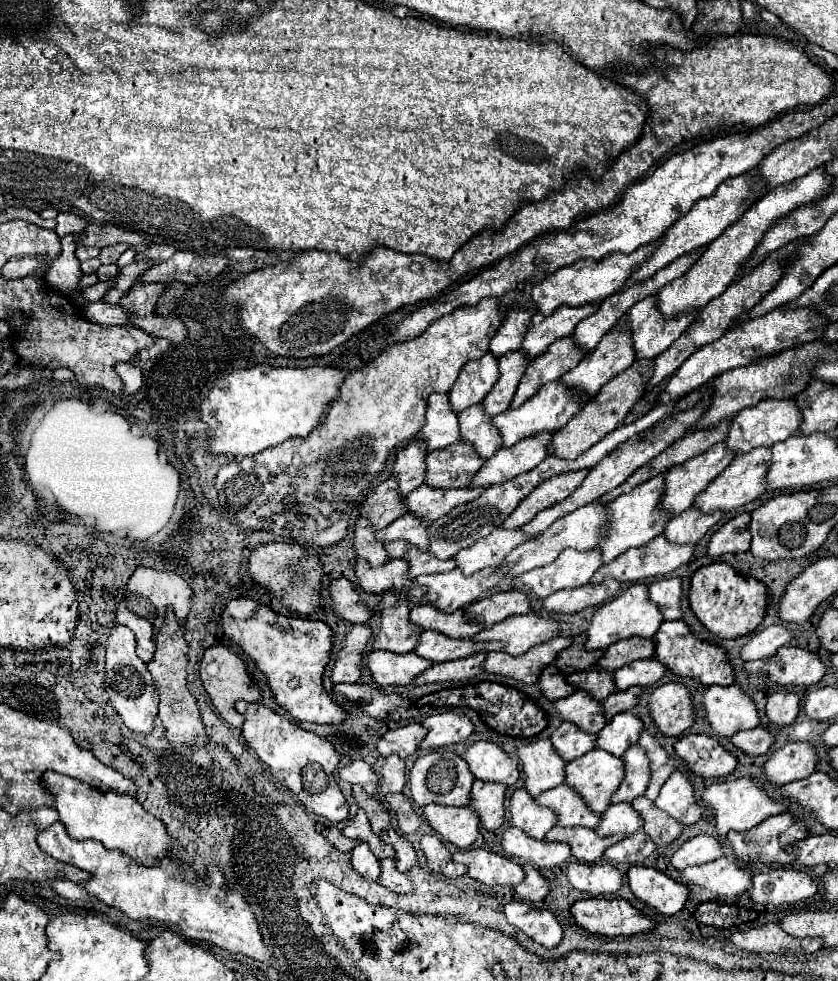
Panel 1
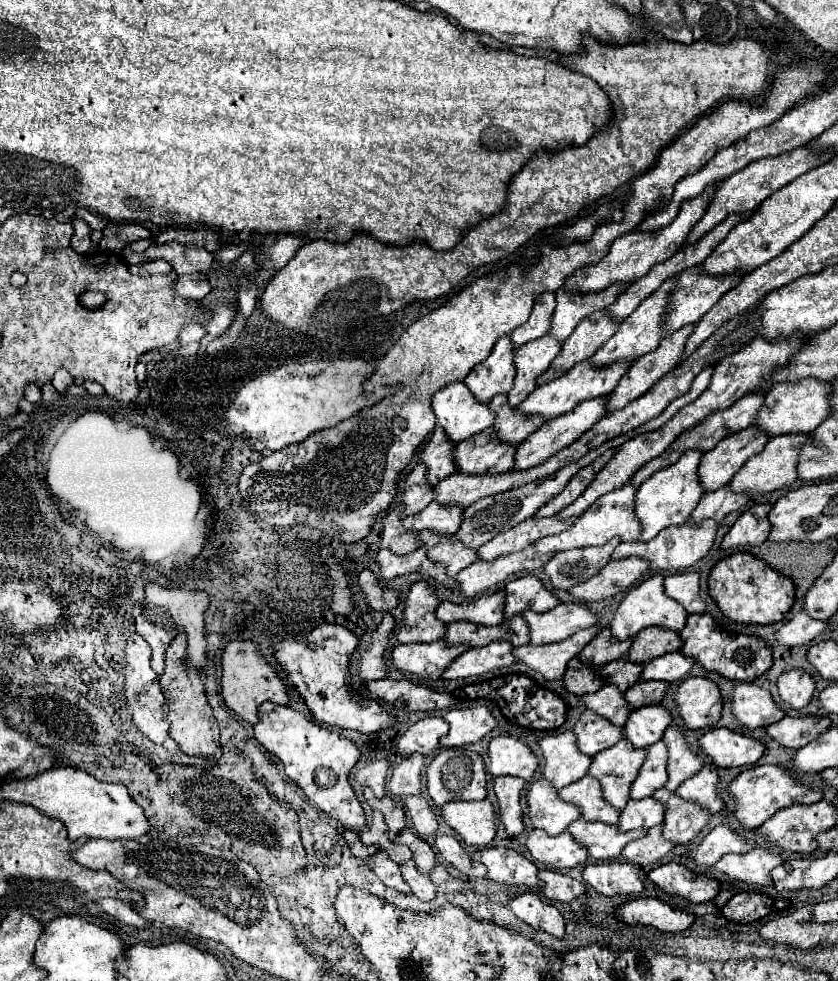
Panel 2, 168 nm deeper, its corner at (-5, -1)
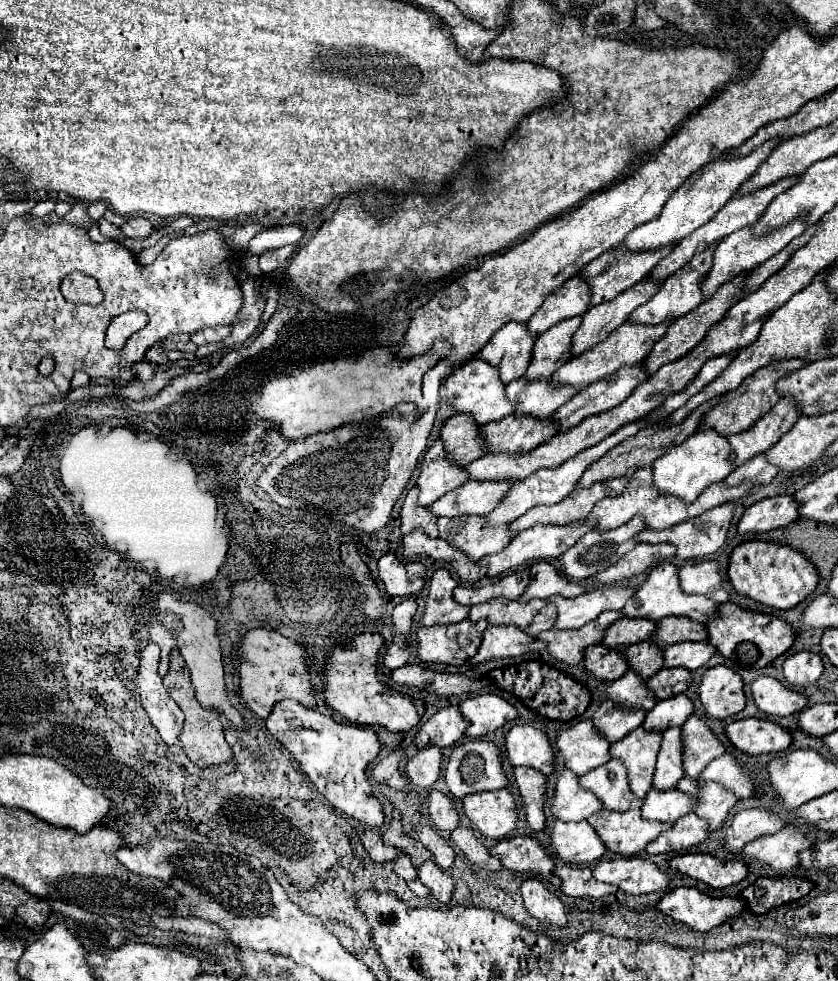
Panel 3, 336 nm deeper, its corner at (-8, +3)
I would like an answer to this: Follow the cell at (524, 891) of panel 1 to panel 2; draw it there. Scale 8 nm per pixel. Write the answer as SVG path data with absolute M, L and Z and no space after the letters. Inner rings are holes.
M542 869L538 873L538 877L544 881L542 895L550 901L556 899L556 901L568 903L568 901L572 901L574 897L578 897L586 891L586 887L580 881L576 881L568 875L562 875L562 873L554 873L550 869Z

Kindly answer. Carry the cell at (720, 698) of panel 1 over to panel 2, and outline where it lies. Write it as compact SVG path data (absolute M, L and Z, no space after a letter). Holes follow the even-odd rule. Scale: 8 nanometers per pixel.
M736 683L732 689L732 715L746 729L766 727L784 717L772 695L754 683Z

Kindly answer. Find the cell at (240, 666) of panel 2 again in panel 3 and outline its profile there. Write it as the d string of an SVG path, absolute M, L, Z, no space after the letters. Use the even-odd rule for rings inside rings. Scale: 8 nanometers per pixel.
M253 629L245 635L239 649L239 671L241 671L241 697L247 701L251 711L267 719L273 705L283 699L297 699L305 707L315 707L315 695L311 687L311 665L305 647L279 635L277 631Z

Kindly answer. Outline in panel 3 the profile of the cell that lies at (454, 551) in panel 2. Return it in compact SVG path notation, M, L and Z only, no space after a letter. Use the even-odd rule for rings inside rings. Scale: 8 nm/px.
M439 517L439 537L479 561L509 545L509 525L485 525L485 517Z

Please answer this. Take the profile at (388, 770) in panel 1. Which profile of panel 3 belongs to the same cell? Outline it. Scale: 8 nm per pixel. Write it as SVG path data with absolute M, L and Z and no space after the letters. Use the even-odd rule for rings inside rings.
M441 747L421 749L405 765L405 773L411 781L411 787L413 789L429 789L441 775L441 763L443 763Z

